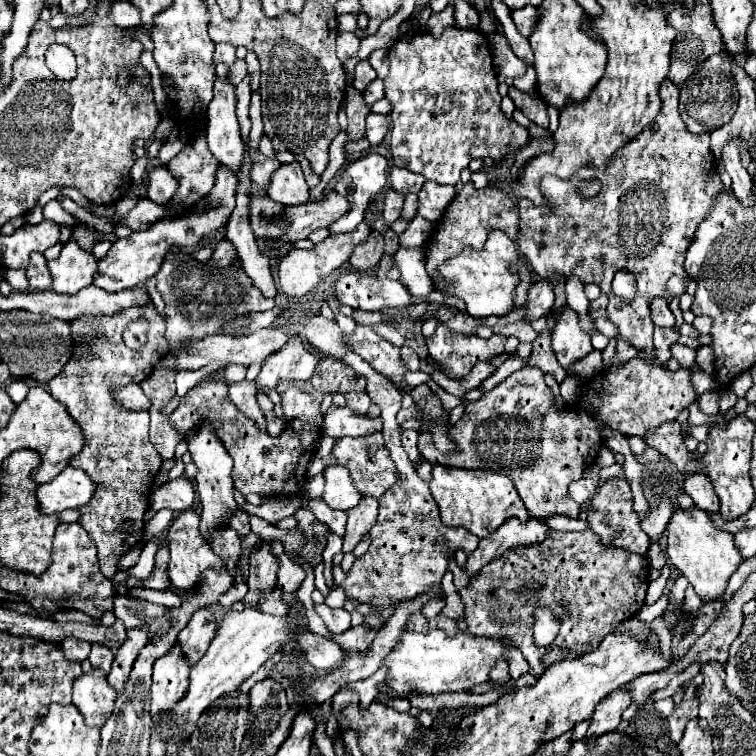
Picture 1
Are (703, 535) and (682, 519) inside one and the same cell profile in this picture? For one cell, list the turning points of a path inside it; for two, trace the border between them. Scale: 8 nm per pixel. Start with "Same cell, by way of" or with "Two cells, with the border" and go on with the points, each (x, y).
Same cell, by way of (692, 529)

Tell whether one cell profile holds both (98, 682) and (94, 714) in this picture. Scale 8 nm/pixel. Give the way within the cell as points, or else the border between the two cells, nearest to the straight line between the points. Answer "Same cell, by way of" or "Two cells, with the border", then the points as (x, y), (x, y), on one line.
Same cell, by way of (99, 710)

